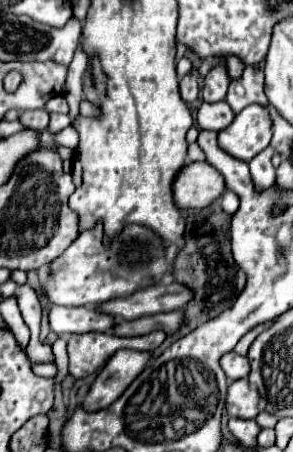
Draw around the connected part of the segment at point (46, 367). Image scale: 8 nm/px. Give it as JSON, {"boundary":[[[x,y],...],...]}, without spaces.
{"boundary":[[[32,363],[32,371],[42,377],[56,377],[58,367],[54,363]]]}

